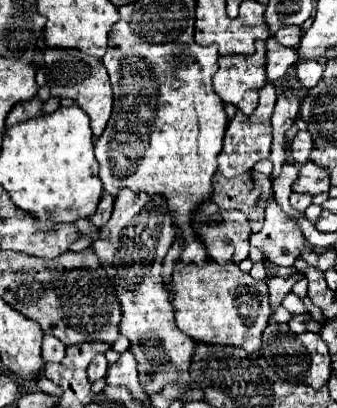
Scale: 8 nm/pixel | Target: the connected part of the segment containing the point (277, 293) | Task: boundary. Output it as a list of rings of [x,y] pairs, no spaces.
[[[295,270],[295,274],[287,280],[287,278],[269,278],[269,298],[271,298],[271,308],[275,310],[277,306],[281,306],[281,300],[289,294],[291,286],[295,282],[299,282],[305,274],[301,270]]]

